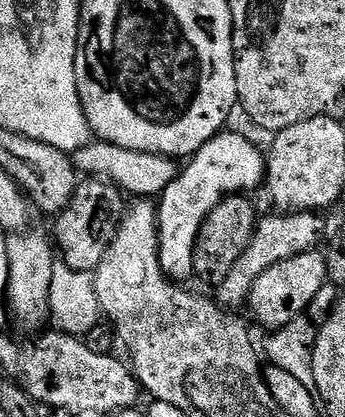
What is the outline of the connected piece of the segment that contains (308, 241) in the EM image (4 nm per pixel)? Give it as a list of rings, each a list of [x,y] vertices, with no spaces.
[[[298,210],[295,212],[275,212],[259,219],[256,223],[256,231],[252,234],[250,244],[234,260],[234,268],[225,278],[219,279],[220,286],[214,293],[215,301],[225,308],[243,307],[250,296],[250,288],[254,288],[254,280],[262,276],[266,268],[286,260],[290,256],[298,256],[306,251],[313,249],[317,245],[316,241],[320,238],[320,214],[310,210]]]

